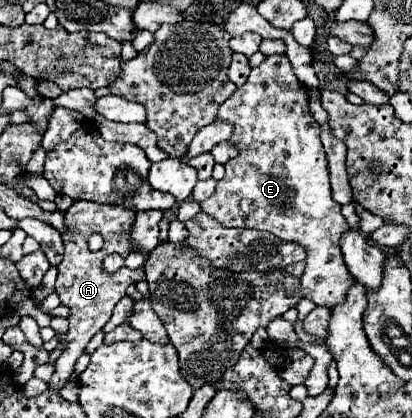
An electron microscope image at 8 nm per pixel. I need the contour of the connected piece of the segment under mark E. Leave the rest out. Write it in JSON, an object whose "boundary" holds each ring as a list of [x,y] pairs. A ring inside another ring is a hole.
{"boundary":[[[270,56],[258,68],[252,68],[248,80],[220,104],[216,120],[230,122],[234,126],[228,142],[236,146],[238,156],[224,164],[226,174],[218,180],[216,192],[200,202],[202,212],[226,228],[258,228],[272,232],[282,240],[302,244],[306,248],[306,268],[300,276],[304,296],[324,308],[342,304],[346,292],[356,282],[354,276],[350,276],[340,252],[340,236],[348,230],[348,224],[340,212],[340,204],[332,198],[328,164],[320,142],[320,124],[310,112],[308,88],[296,78],[290,60],[286,60],[286,56]]]}

